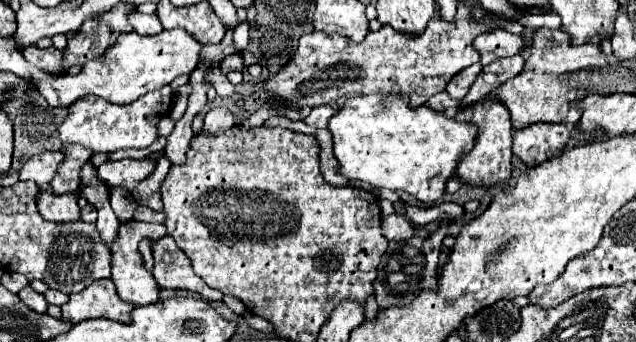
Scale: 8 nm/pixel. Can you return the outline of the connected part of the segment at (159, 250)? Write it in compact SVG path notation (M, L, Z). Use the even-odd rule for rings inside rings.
M167 235L159 239L153 247L155 267L153 277L163 289L187 289L197 295L201 295L207 301L221 301L223 293L215 291L213 287L207 287L199 275L195 275L191 261L179 247L173 243L173 239Z

